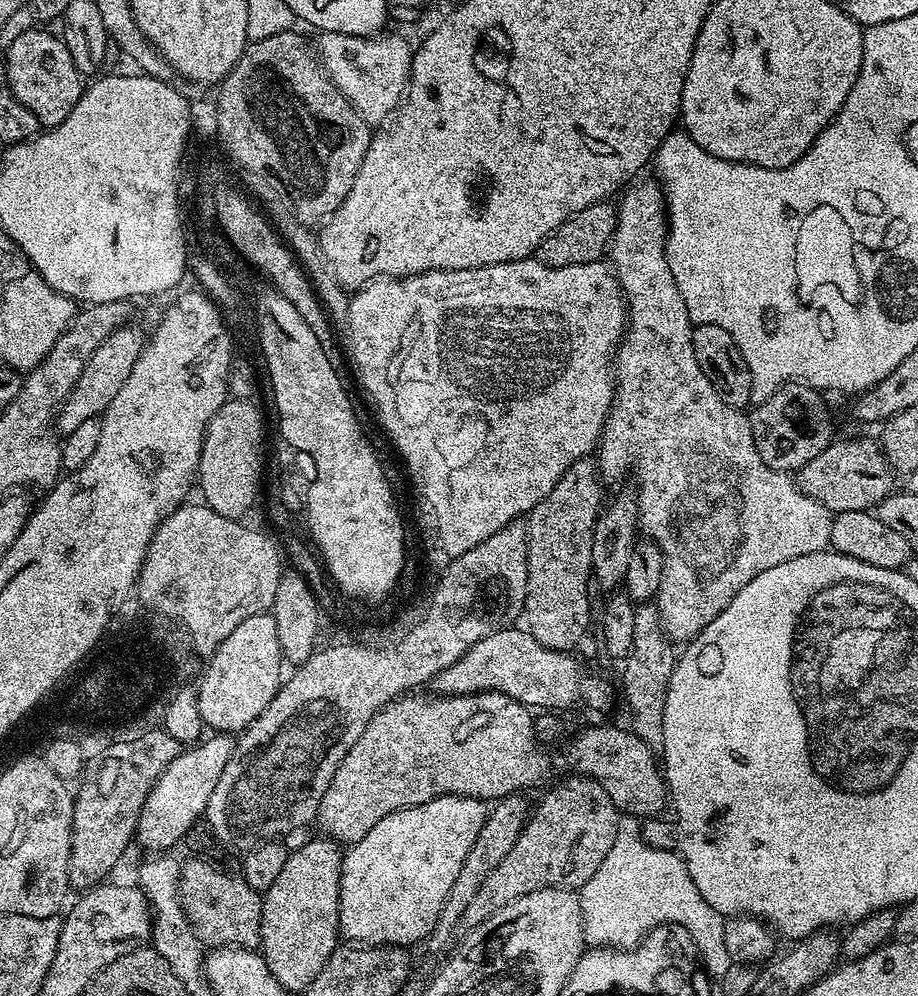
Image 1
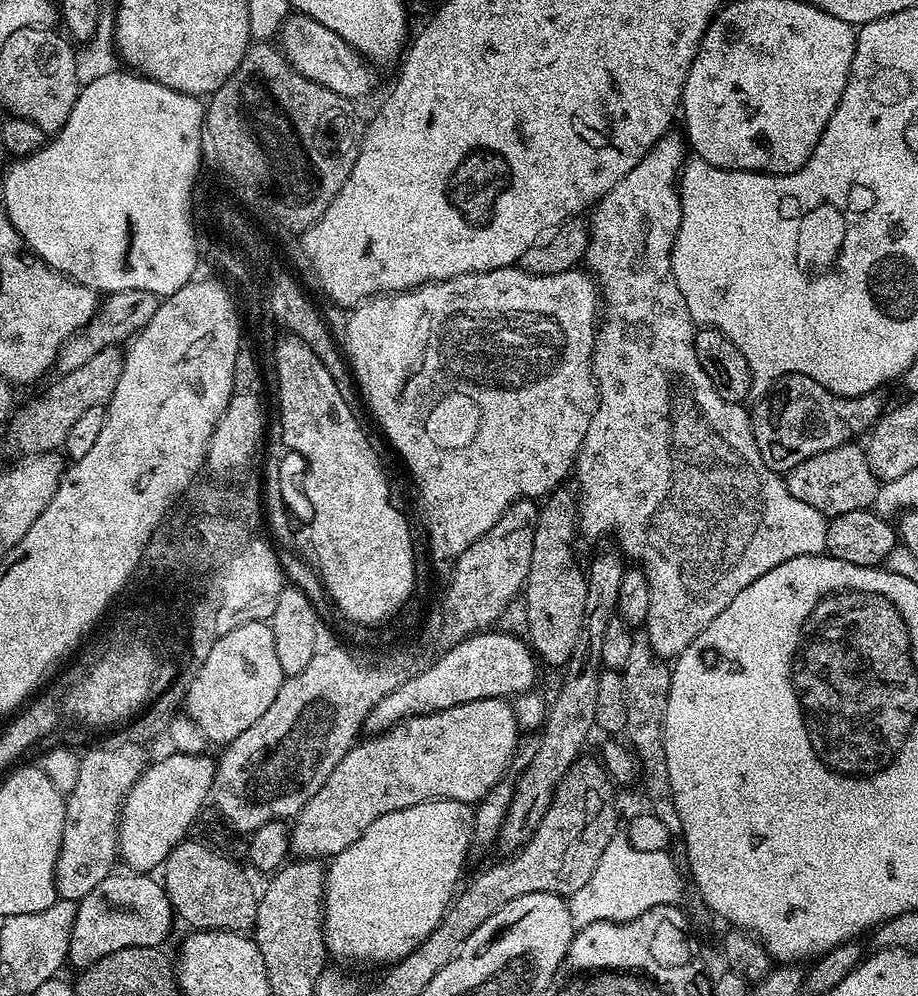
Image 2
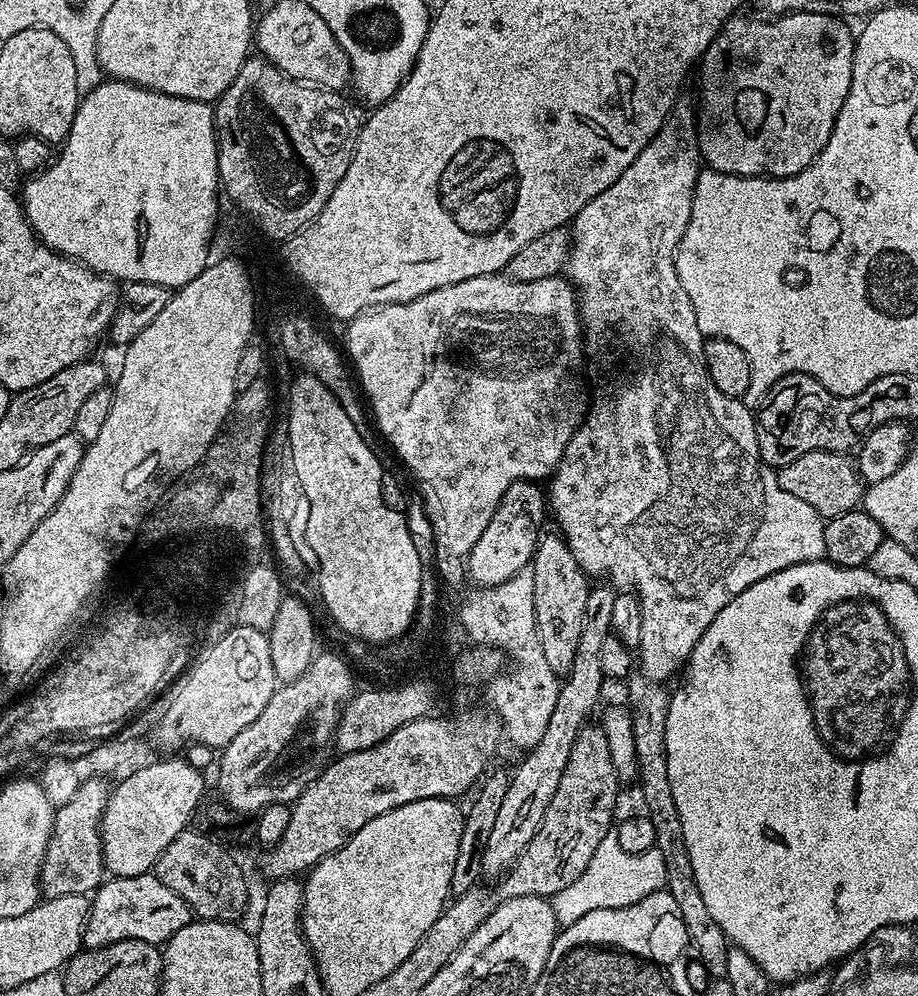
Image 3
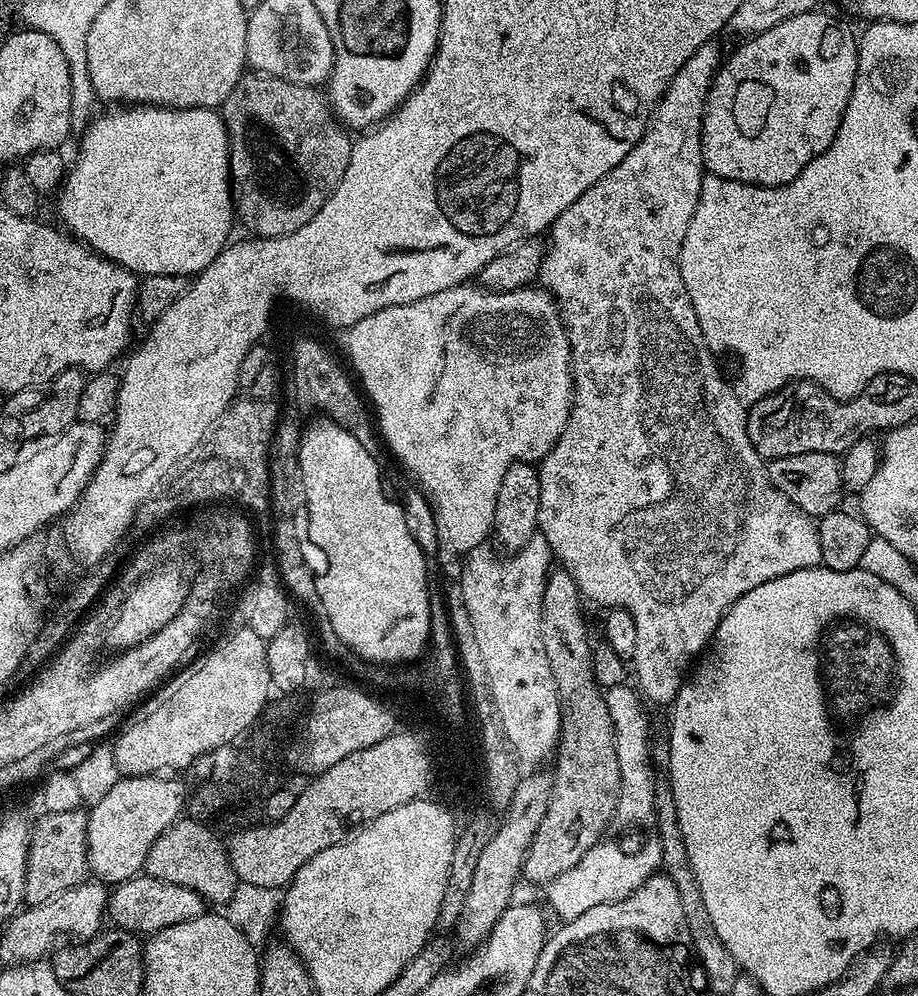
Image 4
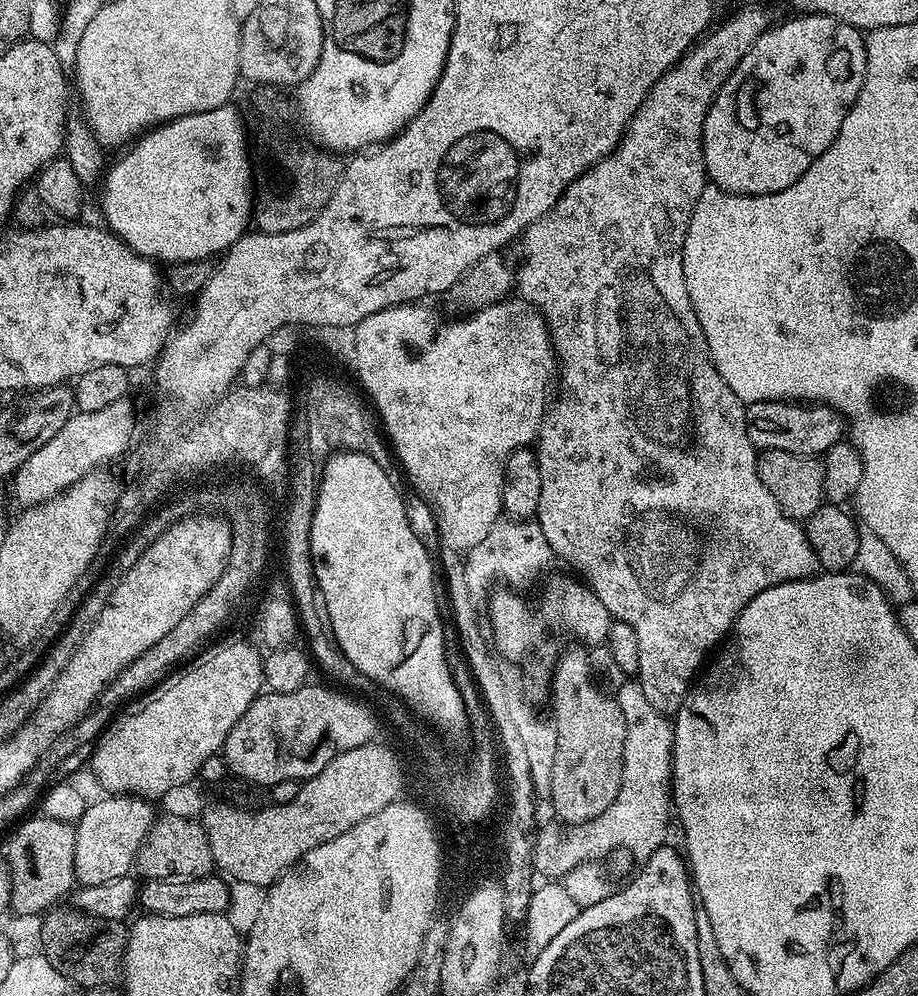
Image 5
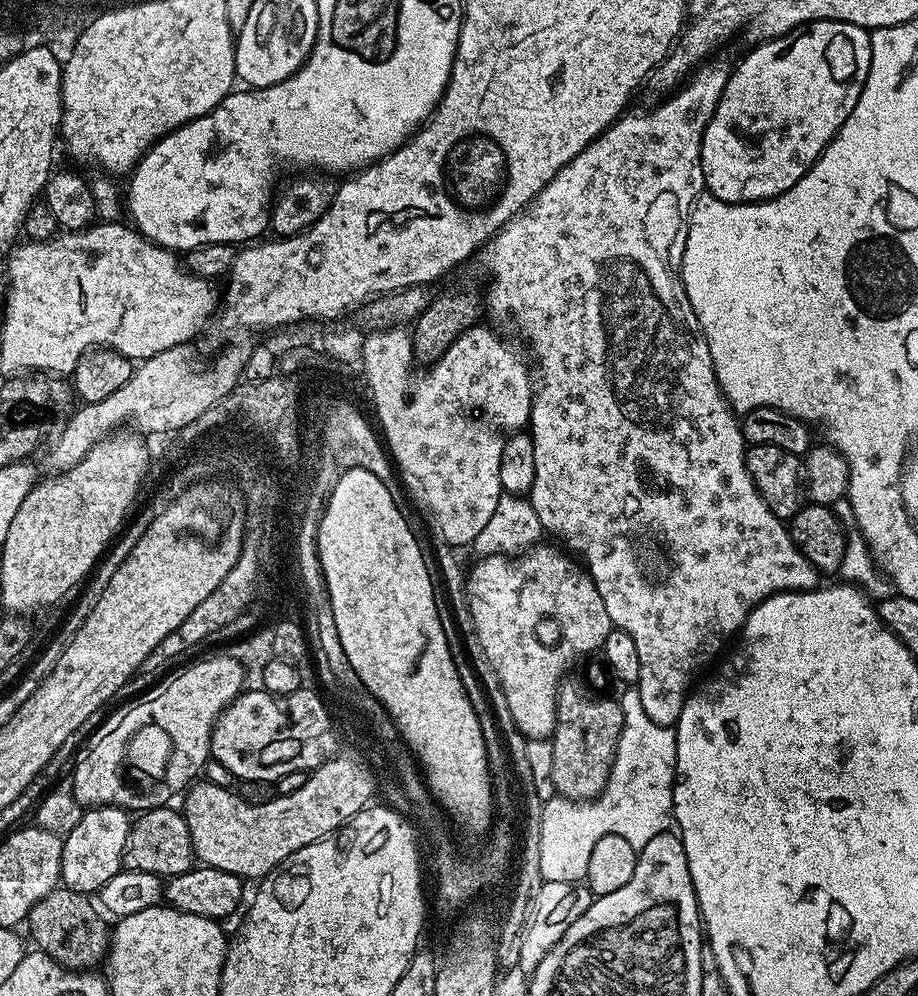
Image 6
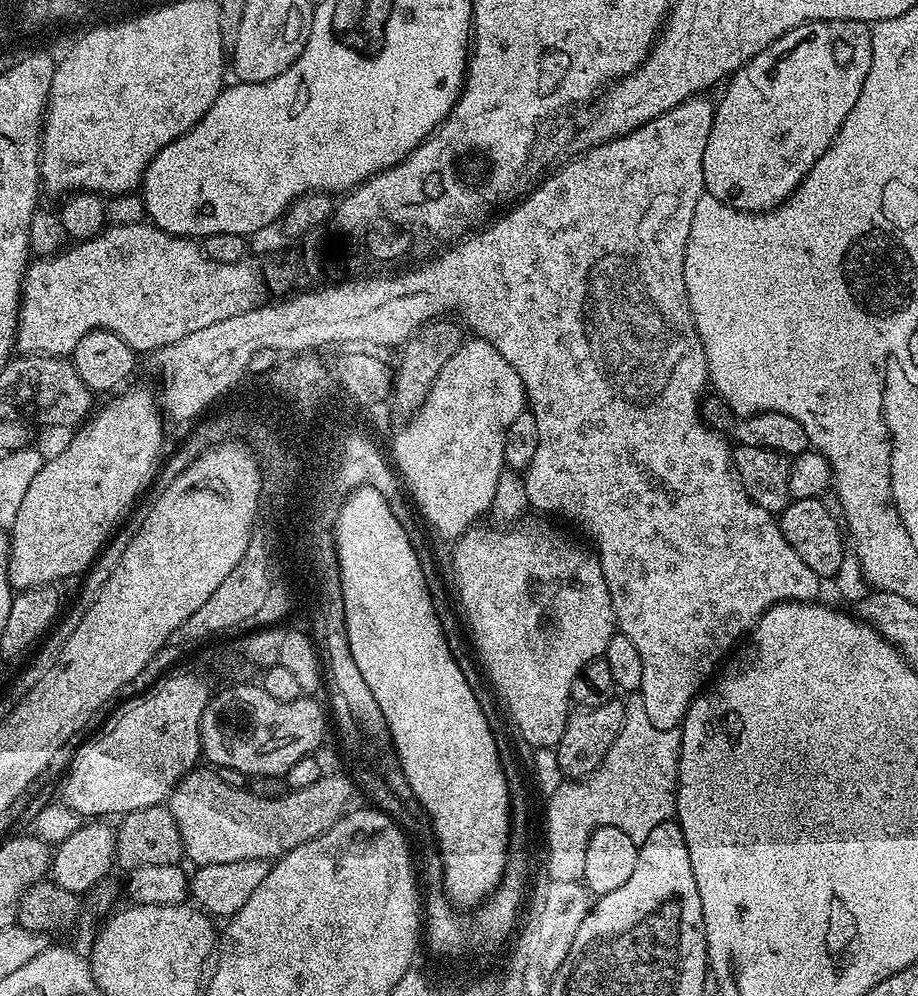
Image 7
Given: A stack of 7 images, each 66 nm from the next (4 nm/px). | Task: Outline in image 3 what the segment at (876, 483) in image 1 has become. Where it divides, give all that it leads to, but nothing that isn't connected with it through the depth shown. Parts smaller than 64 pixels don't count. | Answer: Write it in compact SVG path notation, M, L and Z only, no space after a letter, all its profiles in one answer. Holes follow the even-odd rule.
M811 452L794 458L786 466L776 472L778 486L786 490L786 494L794 494L794 498L802 498L802 502L814 506L821 516L831 518L853 511L863 501L866 485L860 479L857 465L848 461L849 457L842 452Z

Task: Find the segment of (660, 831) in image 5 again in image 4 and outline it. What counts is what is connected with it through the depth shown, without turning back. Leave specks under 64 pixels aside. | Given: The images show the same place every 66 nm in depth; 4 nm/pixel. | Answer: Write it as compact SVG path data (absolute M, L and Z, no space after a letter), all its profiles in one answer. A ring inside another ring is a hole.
M627 683L604 692L604 701L614 722L618 770L620 771L620 801L616 803L616 816L624 824L644 824L653 819L656 811L656 772L652 769L652 752L648 749L648 712L641 693Z

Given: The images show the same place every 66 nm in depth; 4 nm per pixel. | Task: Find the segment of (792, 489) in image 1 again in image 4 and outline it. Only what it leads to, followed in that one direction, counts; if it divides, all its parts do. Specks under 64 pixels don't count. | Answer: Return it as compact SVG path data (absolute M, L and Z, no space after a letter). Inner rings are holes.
M709 42L698 46L698 50L694 50L694 54L686 58L686 66L682 66L682 70L674 74L670 86L664 91L664 97L652 112L648 128L634 146L634 150L630 150L630 154L626 154L626 158L622 158L622 162L614 166L614 170L594 182L594 186L590 186L590 190L586 190L576 202L562 210L562 214L558 214L546 236L538 277L539 287L551 294L568 330L573 390L572 413L566 422L566 430L562 430L550 454L546 454L538 464L538 532L549 543L558 564L560 560L559 567L568 572L570 578L574 578L585 601L593 600L596 604L604 604L605 609L625 608L630 618L634 618L638 639L630 668L634 673L634 680L636 676L635 683L645 701L653 700L654 703L664 706L671 705L680 693L694 661L707 649L718 622L722 622L730 606L734 606L734 602L738 602L742 594L750 594L754 586L762 586L762 582L770 582L782 574L821 567L822 558L817 521L798 506L794 506L794 502L790 502L774 487L768 477L764 457L758 454L758 450L750 442L746 405L737 398L735 387L729 381L728 384L724 381L724 376L716 365L717 357L704 341L698 318L694 314L694 306L690 302L690 294L686 294L686 286L680 273L682 238L686 238L686 226L690 226L690 218L694 218L694 206L698 206L698 194L702 190L706 175L700 131L708 91L712 89L712 80L722 63L722 52L720 56L718 45L719 43Z

